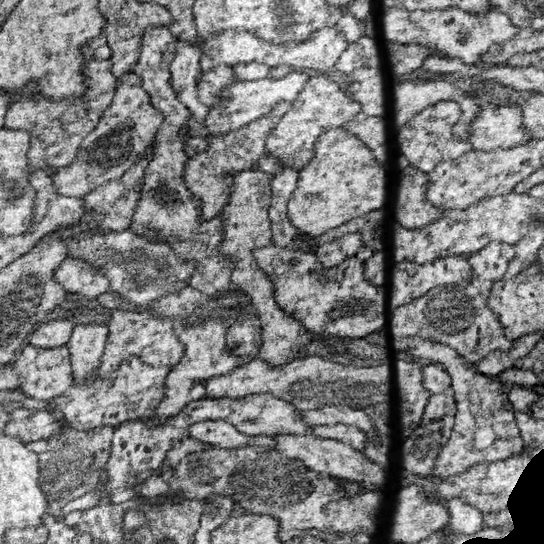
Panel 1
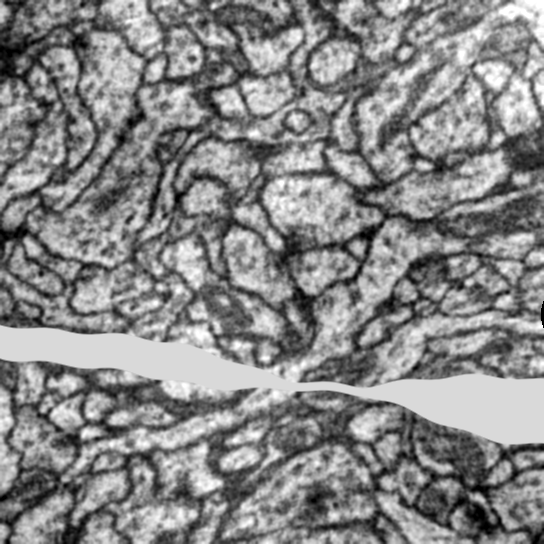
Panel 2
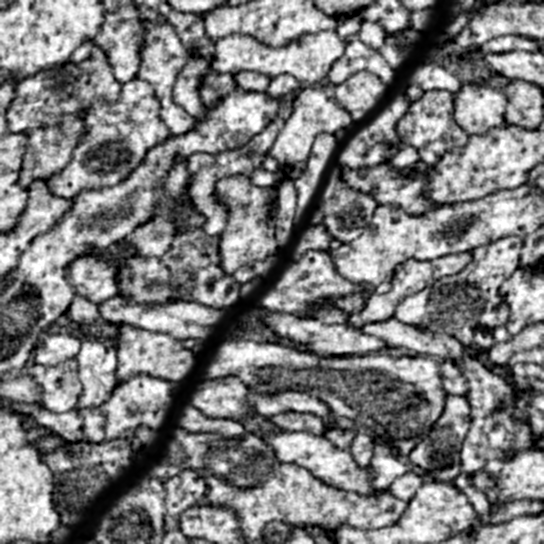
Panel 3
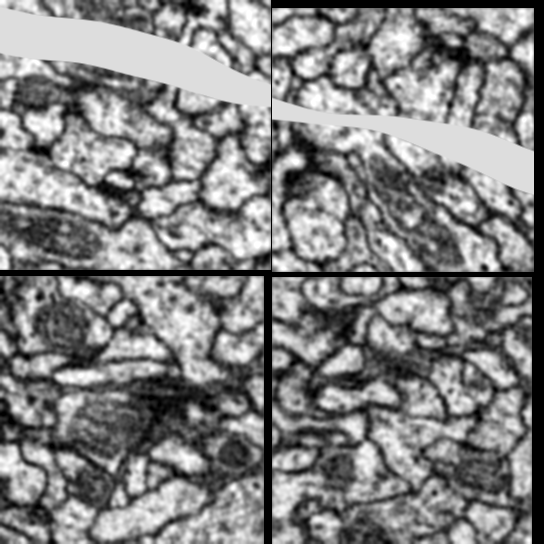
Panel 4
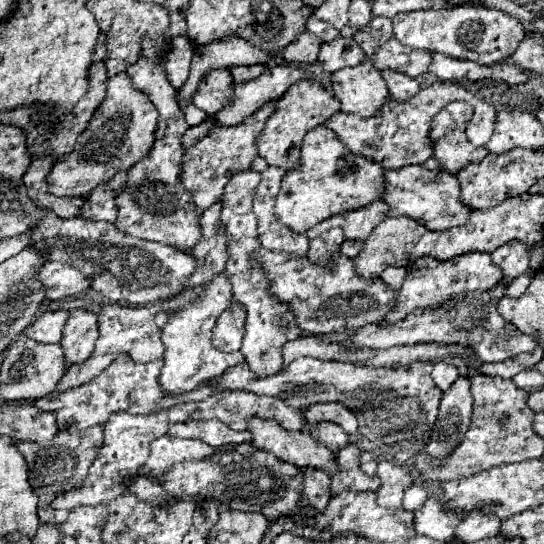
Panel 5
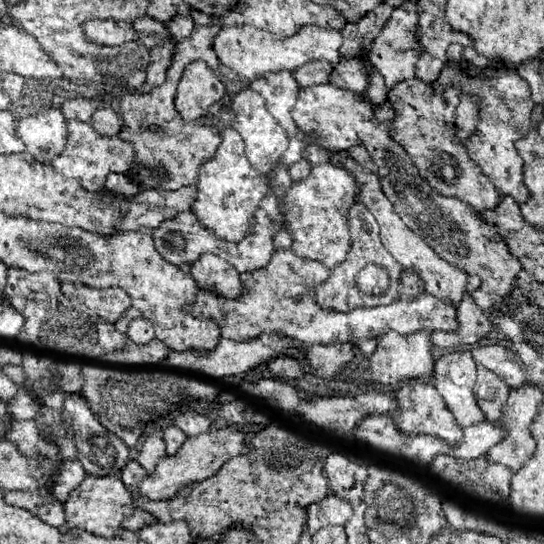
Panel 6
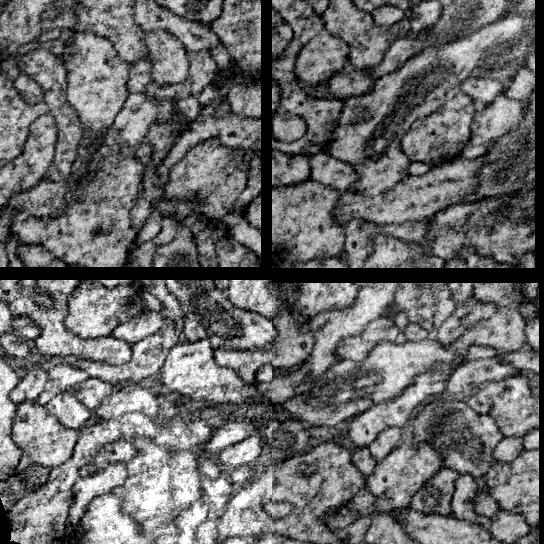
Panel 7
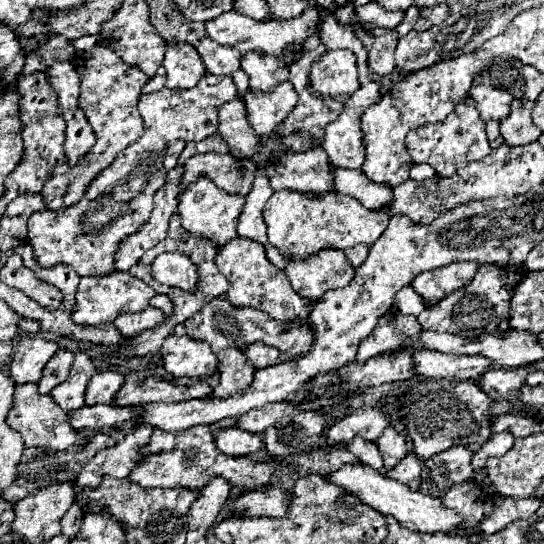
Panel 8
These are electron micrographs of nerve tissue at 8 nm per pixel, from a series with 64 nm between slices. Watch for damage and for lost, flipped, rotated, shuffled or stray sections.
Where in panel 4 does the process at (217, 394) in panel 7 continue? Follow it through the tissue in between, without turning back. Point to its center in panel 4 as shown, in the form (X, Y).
(345, 364)

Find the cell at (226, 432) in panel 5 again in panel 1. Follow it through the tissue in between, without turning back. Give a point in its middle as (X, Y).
(220, 434)

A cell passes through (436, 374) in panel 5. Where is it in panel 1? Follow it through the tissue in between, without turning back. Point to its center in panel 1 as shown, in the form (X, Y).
(435, 379)

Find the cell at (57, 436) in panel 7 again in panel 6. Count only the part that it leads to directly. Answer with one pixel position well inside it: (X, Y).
(522, 405)

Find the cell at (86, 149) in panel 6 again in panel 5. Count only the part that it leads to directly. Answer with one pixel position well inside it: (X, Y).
(453, 150)

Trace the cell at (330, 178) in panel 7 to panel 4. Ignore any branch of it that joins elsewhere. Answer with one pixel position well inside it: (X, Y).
(155, 202)

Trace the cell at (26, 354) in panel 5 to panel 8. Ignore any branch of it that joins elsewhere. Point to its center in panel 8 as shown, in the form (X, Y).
(57, 371)

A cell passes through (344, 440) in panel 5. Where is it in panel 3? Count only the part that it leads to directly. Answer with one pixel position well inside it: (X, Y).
(287, 421)

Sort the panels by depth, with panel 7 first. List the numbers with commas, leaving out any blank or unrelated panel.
7, 2, 8, 4, 6, 3, 1, 5

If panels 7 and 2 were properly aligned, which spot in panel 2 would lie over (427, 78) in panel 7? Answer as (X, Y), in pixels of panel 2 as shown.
(438, 63)

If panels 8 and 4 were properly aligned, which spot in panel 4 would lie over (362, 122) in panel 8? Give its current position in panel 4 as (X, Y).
(176, 135)

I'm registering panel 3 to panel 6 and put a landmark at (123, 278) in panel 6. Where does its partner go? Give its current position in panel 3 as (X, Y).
(403, 253)

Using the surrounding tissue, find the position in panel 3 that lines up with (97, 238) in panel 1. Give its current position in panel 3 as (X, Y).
(95, 242)

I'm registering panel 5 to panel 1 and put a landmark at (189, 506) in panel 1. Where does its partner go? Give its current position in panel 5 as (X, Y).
(180, 505)

